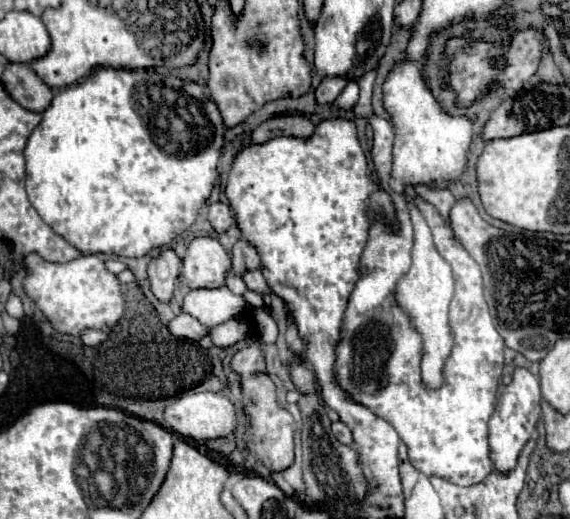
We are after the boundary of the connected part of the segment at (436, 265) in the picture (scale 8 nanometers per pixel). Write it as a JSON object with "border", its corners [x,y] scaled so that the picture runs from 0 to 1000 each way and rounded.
{"border":[[[719,395],[719,418],[726,434],[726,480],[723,480],[723,514],[716,530],[709,530],[698,541],[695,553],[695,580],[698,588],[723,611],[730,638],[744,653],[744,688],[740,688],[740,730],[747,746],[772,746],[775,726],[775,703],[793,672],[793,642],[786,626],[786,592],[796,572],[796,534],[789,511],[772,495],[772,487],[761,476],[758,449],[751,441],[747,422],[737,414],[737,407]]]}

